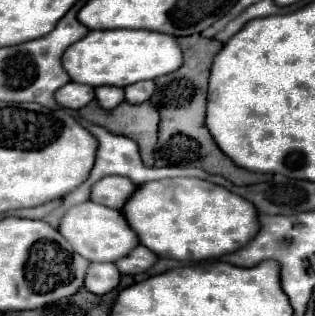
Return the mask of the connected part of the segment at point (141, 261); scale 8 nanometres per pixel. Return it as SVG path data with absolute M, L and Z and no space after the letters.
M136 246L132 250L132 254L126 254L126 258L120 258L116 262L118 270L122 274L140 274L140 272L146 272L154 262L158 260L158 256L154 252L150 252L146 246Z

